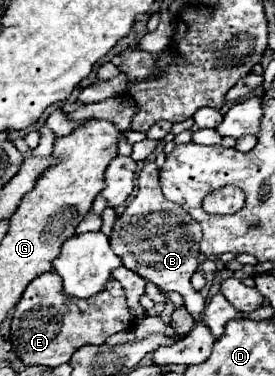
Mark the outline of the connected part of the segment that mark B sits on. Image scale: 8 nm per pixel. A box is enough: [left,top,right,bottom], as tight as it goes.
[110,163,204,321]

